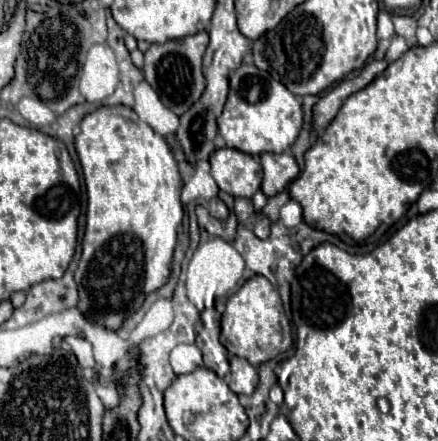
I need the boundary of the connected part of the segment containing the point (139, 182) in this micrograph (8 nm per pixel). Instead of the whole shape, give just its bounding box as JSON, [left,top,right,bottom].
[74,106,184,330]

